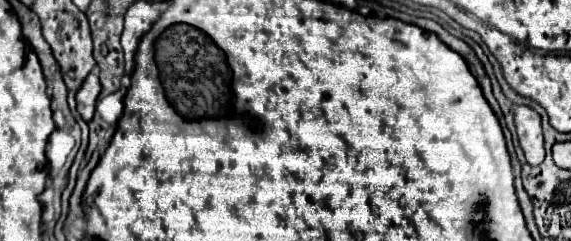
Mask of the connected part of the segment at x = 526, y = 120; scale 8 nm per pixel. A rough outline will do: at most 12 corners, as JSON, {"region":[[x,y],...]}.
{"region":[[516,106],[516,132],[526,160],[544,160],[540,114]]}

